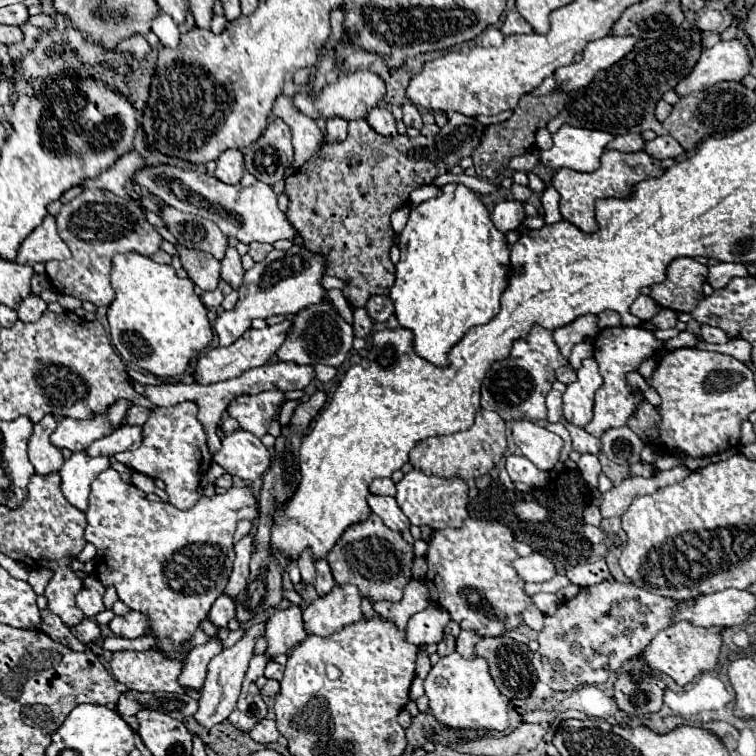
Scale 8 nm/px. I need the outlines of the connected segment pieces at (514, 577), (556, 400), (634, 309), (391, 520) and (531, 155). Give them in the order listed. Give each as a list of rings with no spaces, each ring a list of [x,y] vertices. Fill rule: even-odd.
[[[464,519],[462,527],[458,529],[442,529],[434,531],[430,539],[430,547],[426,553],[428,561],[428,573],[424,577],[424,583],[430,589],[432,601],[446,609],[452,615],[452,621],[456,621],[462,629],[478,631],[480,637],[500,637],[506,631],[514,631],[522,625],[522,611],[532,603],[532,597],[524,591],[524,581],[518,577],[518,573],[512,567],[512,561],[518,557],[514,549],[516,541],[516,529],[494,521],[494,519]]]
[[[556,381],[552,385],[552,391],[546,397],[546,405],[548,405],[548,421],[556,423],[562,417],[562,393],[566,391],[566,385]]]
[[[640,295],[632,305],[630,305],[630,313],[636,315],[638,319],[652,319],[658,313],[658,303],[650,297],[650,295]]]
[[[368,495],[368,505],[372,509],[372,513],[376,513],[384,525],[388,525],[392,531],[408,531],[410,529],[410,521],[408,517],[402,513],[402,509],[398,507],[394,497],[382,497],[382,495]]]
[[[530,149],[528,153],[524,153],[520,157],[514,157],[508,163],[508,169],[512,169],[512,171],[532,171],[534,165],[536,165],[536,157],[538,157],[538,151]]]

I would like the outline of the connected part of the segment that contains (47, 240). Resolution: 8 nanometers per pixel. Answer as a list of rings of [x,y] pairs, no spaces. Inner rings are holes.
[[[46,215],[44,223],[22,241],[16,261],[22,265],[34,265],[46,263],[50,259],[70,259],[70,249],[56,231],[56,219]]]

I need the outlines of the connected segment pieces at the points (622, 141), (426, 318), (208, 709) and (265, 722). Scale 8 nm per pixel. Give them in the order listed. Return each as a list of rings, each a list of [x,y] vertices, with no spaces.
[[[626,133],[626,135],[620,135],[616,139],[612,139],[606,149],[614,149],[614,151],[622,151],[622,153],[634,153],[634,151],[640,151],[644,147],[644,141],[638,133]]]
[[[444,185],[438,199],[424,201],[412,207],[408,223],[400,235],[400,263],[396,267],[396,281],[390,289],[390,299],[396,307],[400,327],[412,331],[414,351],[436,367],[448,367],[450,349],[462,335],[474,327],[488,323],[500,309],[500,297],[508,287],[504,265],[510,259],[510,249],[504,233],[500,233],[484,207],[482,199],[464,185]]]
[[[258,623],[258,625],[252,625],[246,635],[230,649],[224,649],[222,653],[218,653],[210,663],[208,663],[208,673],[206,673],[206,679],[204,679],[204,687],[202,687],[202,693],[200,693],[200,699],[198,699],[198,711],[192,715],[202,727],[210,729],[222,721],[228,719],[228,715],[234,711],[236,707],[236,701],[238,701],[238,695],[240,695],[240,687],[242,687],[242,681],[244,681],[244,675],[246,675],[246,669],[248,669],[248,661],[252,659],[252,651],[254,651],[254,641],[256,637],[260,637],[264,633],[264,623]]]
[[[262,719],[248,735],[250,735],[256,743],[262,743],[262,745],[274,743],[274,741],[278,741],[278,737],[280,737],[280,733],[278,733],[278,729],[276,729],[276,725],[274,725],[272,719]]]

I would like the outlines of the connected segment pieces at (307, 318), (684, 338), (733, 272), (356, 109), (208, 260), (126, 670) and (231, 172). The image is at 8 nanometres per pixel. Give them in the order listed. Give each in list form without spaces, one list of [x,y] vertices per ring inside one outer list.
[[[326,299],[318,305],[310,305],[306,309],[302,309],[300,313],[294,315],[294,327],[288,333],[288,339],[284,341],[284,345],[278,349],[278,359],[290,361],[296,365],[322,363],[322,365],[340,367],[342,361],[346,359],[348,351],[352,349],[352,341],[354,341],[352,327],[340,317],[340,313]]]
[[[682,331],[678,337],[670,339],[664,349],[670,351],[670,349],[680,349],[680,347],[694,347],[698,343],[698,337],[694,333],[688,333],[688,331]]]
[[[718,263],[710,267],[708,283],[712,289],[722,289],[730,283],[732,277],[748,277],[748,271],[742,263]]]
[[[354,71],[354,73],[342,73],[336,79],[336,83],[324,85],[324,89],[320,91],[318,97],[310,97],[306,93],[296,93],[292,101],[304,115],[308,115],[312,119],[342,117],[346,121],[352,121],[352,119],[366,119],[370,109],[380,105],[384,93],[386,93],[384,81],[378,75],[374,75],[372,71]]]
[[[180,249],[182,267],[188,271],[190,279],[202,291],[214,291],[220,281],[220,261],[214,259],[210,253],[196,251],[196,249]]]
[[[118,651],[110,661],[110,671],[116,681],[134,691],[184,693],[184,689],[178,685],[182,661],[166,659],[156,651]]]
[[[228,149],[216,159],[214,177],[222,183],[236,185],[244,175],[244,155],[238,149]]]

